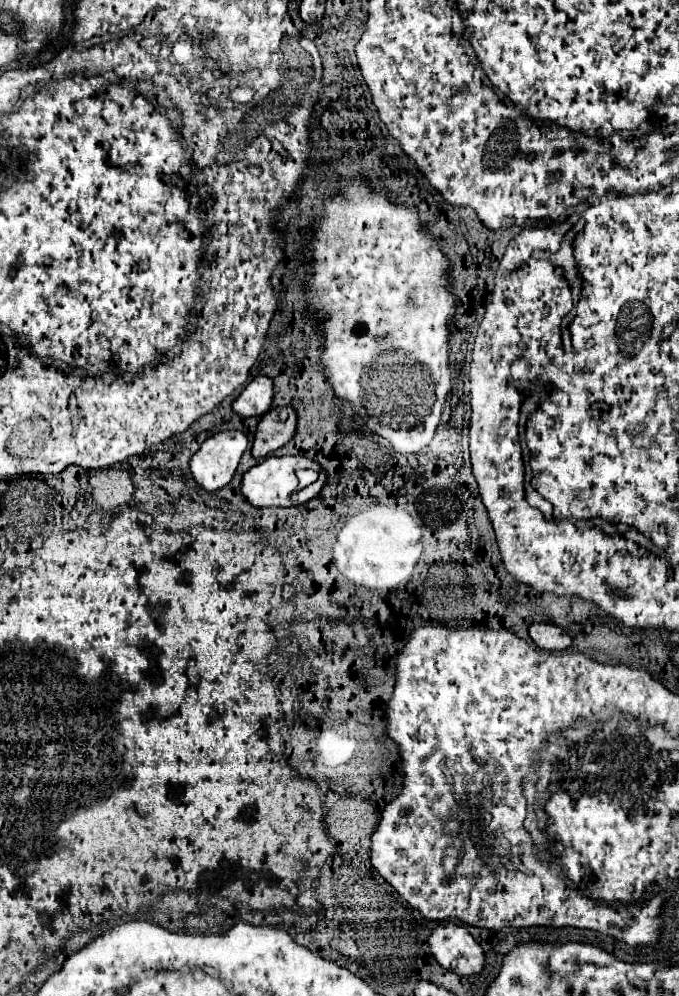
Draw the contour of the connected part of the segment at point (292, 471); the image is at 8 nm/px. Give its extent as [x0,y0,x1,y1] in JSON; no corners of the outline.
[242,455,326,507]

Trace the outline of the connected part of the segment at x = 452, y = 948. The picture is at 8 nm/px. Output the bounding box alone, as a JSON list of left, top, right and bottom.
[430,923,486,975]

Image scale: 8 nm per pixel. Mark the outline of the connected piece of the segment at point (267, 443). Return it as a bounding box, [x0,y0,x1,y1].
[252,407,296,457]

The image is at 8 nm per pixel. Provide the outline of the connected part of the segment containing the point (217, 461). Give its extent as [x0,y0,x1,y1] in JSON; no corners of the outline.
[190,431,248,491]

